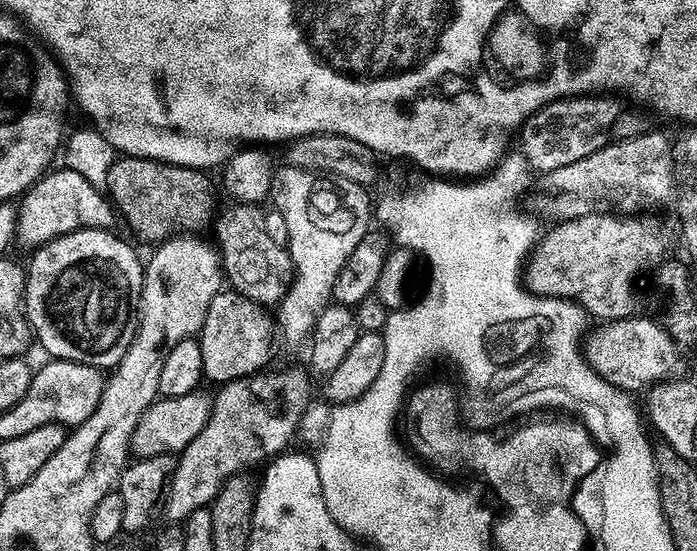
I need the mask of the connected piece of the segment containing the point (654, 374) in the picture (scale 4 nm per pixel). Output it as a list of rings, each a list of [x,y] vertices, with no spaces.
[[[643,314],[628,316],[625,320],[609,320],[603,327],[602,332],[595,334],[592,342],[587,343],[586,359],[592,369],[606,382],[610,382],[616,388],[621,388],[629,394],[643,393],[653,386],[668,382],[677,375],[676,371],[680,368],[681,349],[670,338],[670,334],[664,329],[663,323],[647,320]]]

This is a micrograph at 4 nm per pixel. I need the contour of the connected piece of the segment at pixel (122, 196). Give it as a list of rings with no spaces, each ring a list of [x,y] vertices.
[[[121,155],[116,158],[110,166],[109,173],[106,175],[104,188],[110,197],[113,205],[119,213],[132,223],[132,228],[140,232],[144,240],[151,242],[163,242],[170,236],[177,235],[176,224],[181,224],[181,229],[196,230],[199,224],[204,224],[213,215],[212,196],[208,193],[208,180],[203,171],[198,168],[184,168],[181,164],[167,164],[161,160],[147,160],[141,156]]]

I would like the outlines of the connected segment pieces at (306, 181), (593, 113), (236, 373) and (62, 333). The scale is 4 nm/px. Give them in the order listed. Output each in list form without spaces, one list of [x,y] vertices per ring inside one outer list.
[[[279,167],[272,177],[270,200],[282,218],[286,218],[286,247],[294,275],[278,305],[278,332],[284,335],[286,343],[303,345],[332,300],[338,270],[342,270],[346,258],[354,254],[354,246],[369,235],[368,216],[370,220],[374,208],[370,200],[368,204],[365,185],[346,178],[283,167]]]
[[[581,94],[566,96],[562,100],[552,100],[532,113],[519,129],[519,155],[528,159],[531,169],[547,174],[559,170],[561,166],[570,166],[570,162],[578,162],[599,148],[609,144],[614,126],[614,118],[622,110],[622,104],[612,94]]]
[[[222,290],[210,302],[210,310],[206,310],[206,322],[200,328],[198,339],[202,350],[202,370],[204,380],[213,380],[216,386],[229,384],[231,380],[243,380],[249,376],[257,375],[260,368],[268,360],[268,351],[272,348],[272,332],[274,336],[274,320],[267,316],[265,305],[255,304],[250,298],[246,298],[235,290]]]
[[[80,228],[77,232],[68,232],[64,236],[56,236],[53,240],[49,240],[48,243],[39,245],[33,251],[36,253],[33,254],[32,261],[27,261],[26,279],[24,282],[24,310],[28,322],[32,326],[35,339],[38,341],[38,344],[40,340],[41,346],[49,352],[47,354],[49,357],[58,360],[82,362],[101,370],[111,370],[120,361],[122,354],[126,354],[126,350],[136,333],[136,309],[140,306],[140,291],[144,281],[144,264],[142,260],[136,257],[135,250],[126,241],[119,240],[115,236],[116,234],[115,231],[102,228]]]

